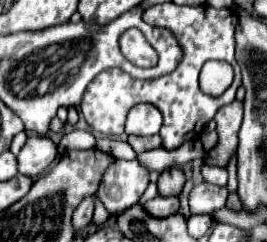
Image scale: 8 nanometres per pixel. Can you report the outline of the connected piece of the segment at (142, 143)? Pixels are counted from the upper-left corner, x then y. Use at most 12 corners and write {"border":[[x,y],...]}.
{"border":[[127,137],[137,155],[159,147],[161,137]]}

